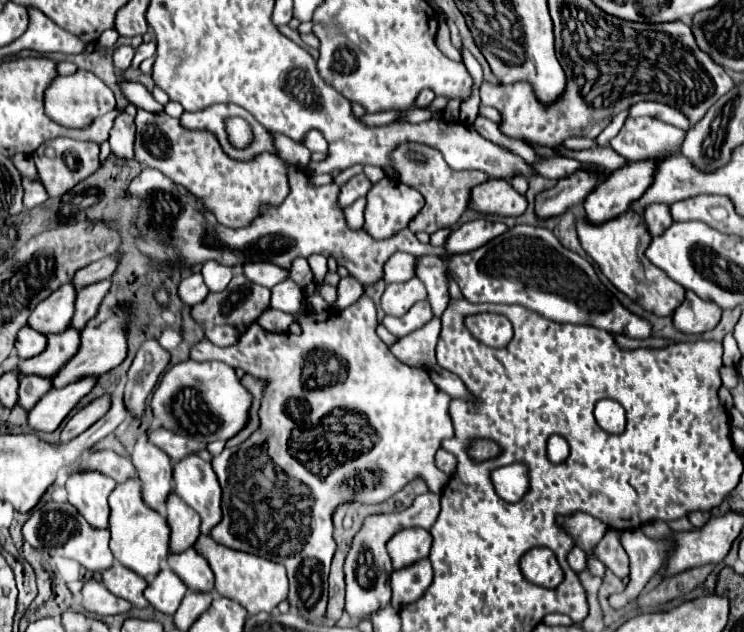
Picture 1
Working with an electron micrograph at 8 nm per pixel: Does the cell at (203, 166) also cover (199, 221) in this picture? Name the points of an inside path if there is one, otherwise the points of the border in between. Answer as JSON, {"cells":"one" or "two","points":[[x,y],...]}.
{"cells":"two","points":[[163,173],[167,178],[173,180],[175,184],[183,186],[183,188],[186,188],[196,197],[202,207],[215,216],[220,225],[238,229]]}

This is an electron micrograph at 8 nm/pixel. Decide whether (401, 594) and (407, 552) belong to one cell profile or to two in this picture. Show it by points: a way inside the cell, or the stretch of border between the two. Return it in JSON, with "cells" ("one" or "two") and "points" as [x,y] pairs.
{"cells":"two","points":[[395,568],[397,570],[400,570],[401,568],[411,566],[411,564],[416,564],[419,560],[422,560],[423,558],[428,558]]}

